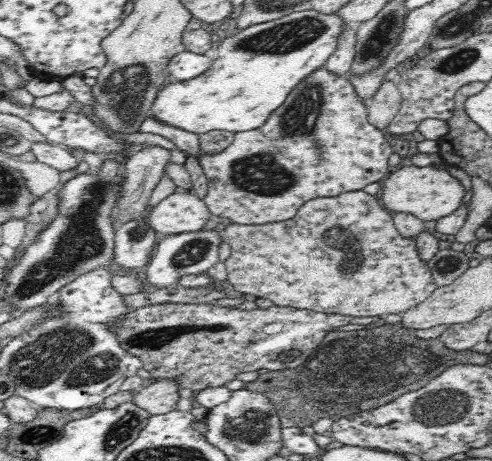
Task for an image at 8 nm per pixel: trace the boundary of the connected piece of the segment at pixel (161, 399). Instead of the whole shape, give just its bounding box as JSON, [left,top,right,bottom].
[133,379,181,416]

